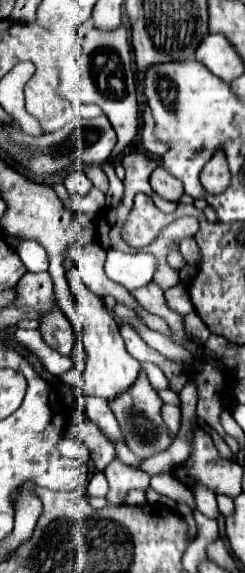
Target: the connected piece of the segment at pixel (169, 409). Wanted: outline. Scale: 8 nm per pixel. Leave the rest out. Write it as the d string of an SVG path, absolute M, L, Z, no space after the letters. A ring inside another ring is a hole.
M162 405L162 419L164 419L166 427L168 427L168 433L170 433L172 439L174 439L174 437L178 435L180 419L182 419L180 407L176 407L176 405Z

